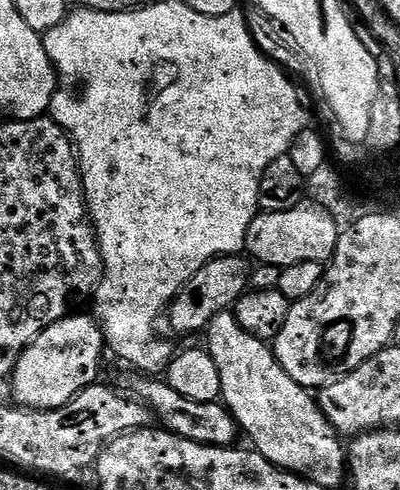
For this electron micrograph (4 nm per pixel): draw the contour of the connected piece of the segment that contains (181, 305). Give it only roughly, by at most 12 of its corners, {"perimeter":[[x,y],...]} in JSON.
{"perimeter":[[243,256],[215,257],[166,310],[176,333],[207,330],[249,292]]}

